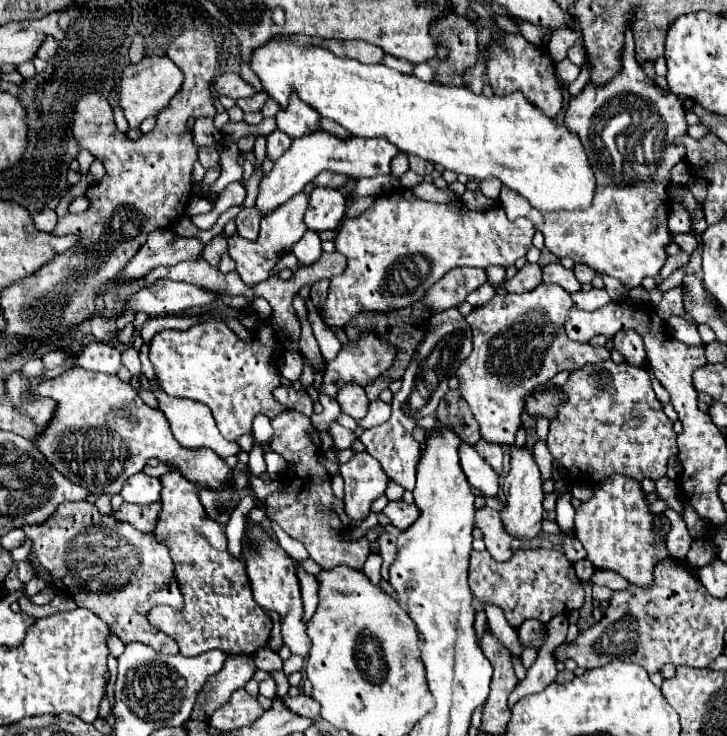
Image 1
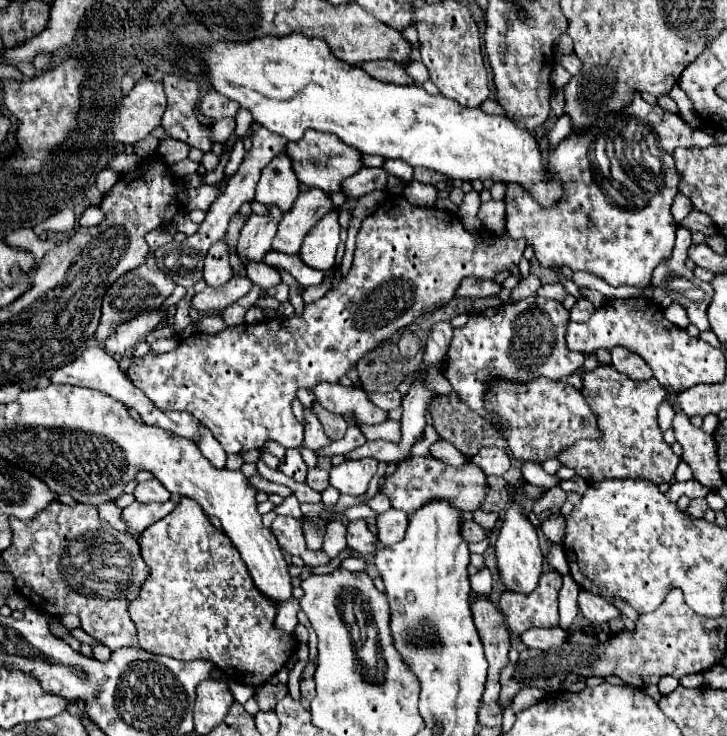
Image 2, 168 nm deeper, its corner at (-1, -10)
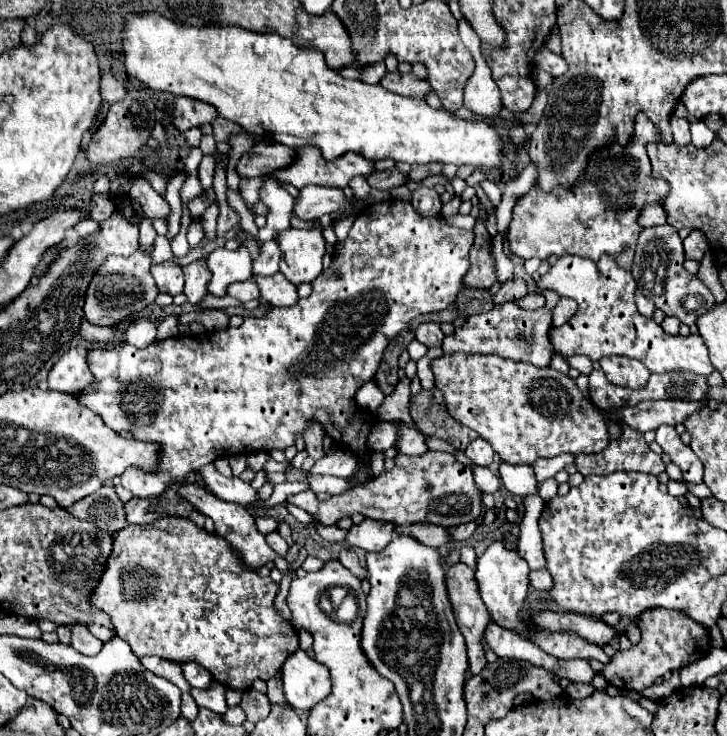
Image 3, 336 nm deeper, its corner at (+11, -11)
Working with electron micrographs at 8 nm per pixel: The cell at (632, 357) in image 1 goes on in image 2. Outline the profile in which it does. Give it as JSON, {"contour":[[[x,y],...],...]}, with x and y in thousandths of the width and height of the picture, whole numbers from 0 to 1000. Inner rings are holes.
{"contour":[[[856,470],[842,476],[842,497],[869,516],[894,516],[897,514],[894,497],[878,481],[869,481],[867,476],[858,476]]]}

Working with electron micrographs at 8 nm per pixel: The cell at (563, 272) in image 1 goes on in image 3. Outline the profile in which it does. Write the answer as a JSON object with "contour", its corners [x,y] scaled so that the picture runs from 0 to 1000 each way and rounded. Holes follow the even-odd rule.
{"contour":[[[726,398],[721,406],[713,409],[713,414],[718,420],[740,420],[740,417],[748,417],[748,401],[743,401],[743,398]]]}

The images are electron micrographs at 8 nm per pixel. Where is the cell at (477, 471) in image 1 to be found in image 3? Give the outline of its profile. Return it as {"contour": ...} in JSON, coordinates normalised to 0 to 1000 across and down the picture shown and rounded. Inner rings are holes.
{"contour":[[[550,575],[545,605],[547,605],[547,613],[558,615],[558,618],[580,618],[589,613],[589,607],[583,602],[583,591],[578,586],[558,580],[556,575]]]}

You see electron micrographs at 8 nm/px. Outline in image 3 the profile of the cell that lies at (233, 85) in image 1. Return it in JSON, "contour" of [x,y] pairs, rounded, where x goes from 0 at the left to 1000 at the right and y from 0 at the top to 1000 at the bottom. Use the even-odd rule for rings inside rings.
{"contour":[[[242,132],[242,143],[237,151],[237,170],[245,173],[248,178],[259,178],[264,173],[292,167],[297,159],[300,156],[292,143],[264,132]]]}

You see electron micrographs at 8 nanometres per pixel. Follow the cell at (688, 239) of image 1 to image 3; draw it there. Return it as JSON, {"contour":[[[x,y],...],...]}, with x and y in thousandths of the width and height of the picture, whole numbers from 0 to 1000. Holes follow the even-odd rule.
{"contour":[[[959,311],[952,313],[952,317],[941,325],[941,344],[944,344],[944,352],[955,352],[955,355],[963,357],[974,338],[974,325]]]}

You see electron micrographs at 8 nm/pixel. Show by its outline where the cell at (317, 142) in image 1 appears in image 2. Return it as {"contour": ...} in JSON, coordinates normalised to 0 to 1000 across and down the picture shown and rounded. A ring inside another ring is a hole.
{"contour":[[[369,280],[369,293],[347,291],[341,296],[325,332],[325,348],[333,361],[341,356],[360,356],[360,351],[374,340],[374,323],[380,321],[385,296],[385,285],[374,285],[374,280]]]}

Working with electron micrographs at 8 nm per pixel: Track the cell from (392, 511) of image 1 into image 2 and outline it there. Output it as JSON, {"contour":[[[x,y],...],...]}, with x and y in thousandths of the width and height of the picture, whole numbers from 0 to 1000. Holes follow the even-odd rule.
{"contour":[[[531,693],[528,698],[517,701],[517,717],[520,717],[520,734],[525,736],[525,742],[539,742],[545,736],[550,736],[558,726],[558,715],[561,715],[561,701],[550,693]]]}

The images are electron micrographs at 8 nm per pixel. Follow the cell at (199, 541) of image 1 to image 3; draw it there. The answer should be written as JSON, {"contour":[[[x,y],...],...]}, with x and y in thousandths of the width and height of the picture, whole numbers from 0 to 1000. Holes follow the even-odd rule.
{"contour":[[[231,700],[209,713],[176,713],[157,727],[157,746],[127,806],[127,819],[151,836],[162,865],[171,868],[190,893],[215,890],[242,901],[270,898],[292,912],[300,928],[338,939],[349,923],[374,923],[410,882],[407,855],[391,844],[374,822],[380,803],[382,795],[371,784],[363,787],[336,773],[311,732],[270,716],[261,705]]]}

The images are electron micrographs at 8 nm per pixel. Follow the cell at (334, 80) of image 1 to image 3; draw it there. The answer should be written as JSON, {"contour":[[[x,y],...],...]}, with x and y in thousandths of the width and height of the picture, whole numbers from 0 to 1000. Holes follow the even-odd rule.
{"contour":[[[198,18],[198,20],[179,20],[173,26],[173,37],[171,37],[171,45],[168,45],[168,53],[171,53],[171,77],[173,77],[173,96],[193,107],[195,113],[201,113],[206,121],[215,121],[215,124],[234,124],[239,129],[256,129],[256,132],[264,132],[264,135],[275,135],[281,140],[289,140],[297,145],[300,156],[314,162],[314,164],[322,164],[327,170],[333,170],[338,178],[344,181],[352,181],[358,186],[366,186],[366,189],[374,189],[380,194],[388,194],[393,200],[418,200],[418,197],[432,197],[432,200],[440,200],[443,202],[443,211],[448,216],[462,216],[479,205],[487,205],[487,208],[495,208],[498,213],[503,216],[512,216],[512,219],[520,219],[520,216],[542,216],[542,219],[556,219],[556,221],[575,221],[575,224],[589,224],[589,221],[622,221],[627,227],[635,227],[635,224],[649,224],[649,227],[671,227],[671,230],[691,230],[691,189],[685,183],[685,178],[666,167],[666,164],[646,164],[646,162],[635,162],[635,159],[627,159],[622,156],[619,151],[611,151],[611,148],[594,148],[583,135],[569,135],[569,132],[553,132],[553,129],[545,129],[545,126],[536,126],[531,124],[525,115],[506,115],[506,113],[498,113],[498,110],[490,110],[490,107],[476,107],[470,105],[465,96],[457,96],[454,91],[448,91],[446,86],[446,75],[440,75],[440,69],[429,69],[429,67],[421,67],[421,64],[404,64],[404,58],[399,53],[391,53],[388,48],[381,45],[351,45],[345,42],[330,42],[330,37],[248,37],[231,26],[226,26],[223,20],[215,20],[215,18]]]}

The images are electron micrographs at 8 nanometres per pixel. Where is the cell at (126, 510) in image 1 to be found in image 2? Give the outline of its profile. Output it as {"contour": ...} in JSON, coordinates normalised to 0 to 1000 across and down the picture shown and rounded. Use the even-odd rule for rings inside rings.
{"contour":[[[239,677],[231,679],[231,682],[226,682],[226,685],[195,685],[195,682],[184,682],[176,690],[171,690],[171,707],[176,709],[182,726],[193,726],[209,709],[223,707],[226,701],[231,701],[239,690],[242,690],[242,679]]]}

